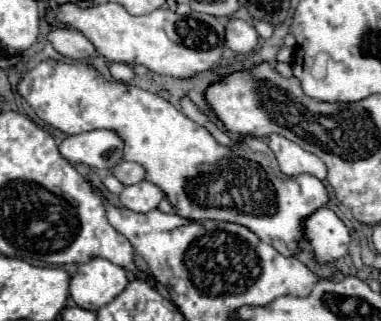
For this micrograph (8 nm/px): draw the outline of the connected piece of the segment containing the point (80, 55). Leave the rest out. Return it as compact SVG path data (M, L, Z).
M53 25L51 31L47 33L47 39L59 55L69 57L73 61L85 61L97 55L93 43L85 35L65 25Z

